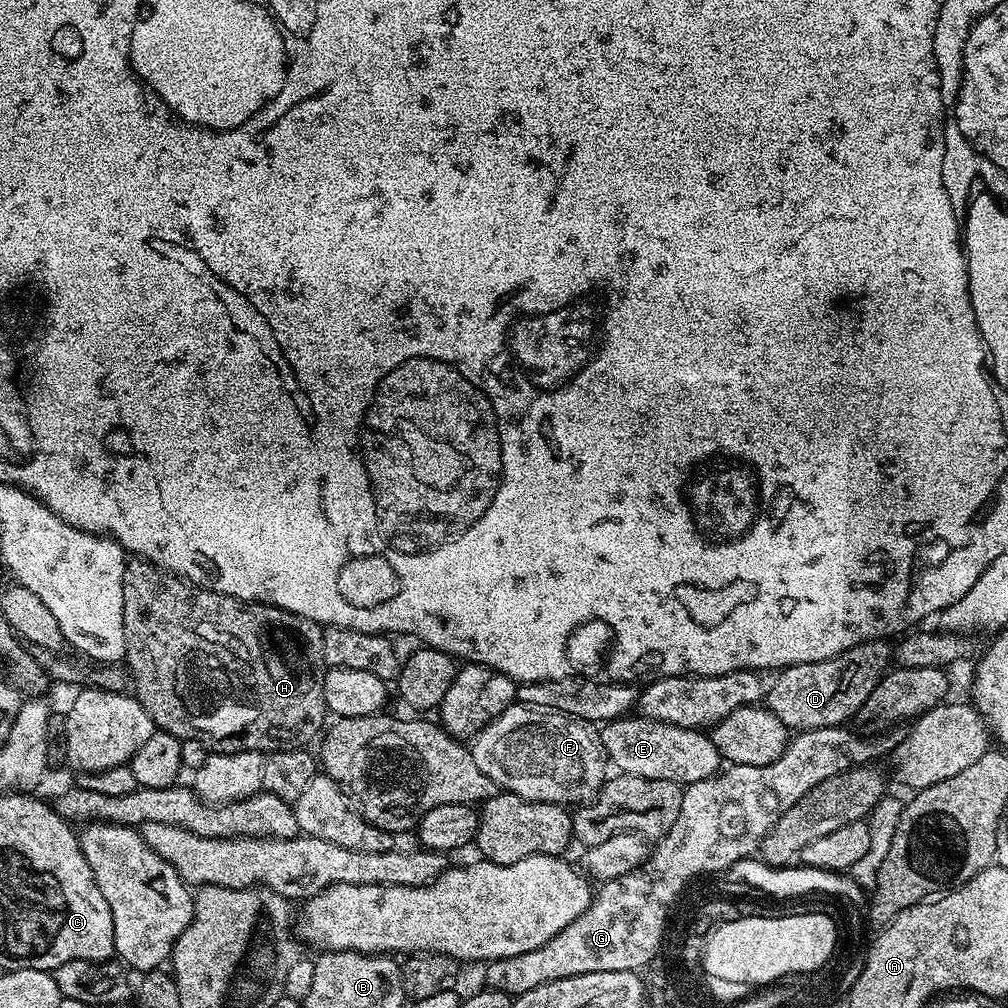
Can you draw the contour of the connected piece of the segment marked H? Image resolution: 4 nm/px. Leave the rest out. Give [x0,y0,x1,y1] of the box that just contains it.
[122,558,329,753]

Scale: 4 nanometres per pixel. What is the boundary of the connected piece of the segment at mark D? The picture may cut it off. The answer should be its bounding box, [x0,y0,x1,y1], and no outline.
[766,639,894,730]

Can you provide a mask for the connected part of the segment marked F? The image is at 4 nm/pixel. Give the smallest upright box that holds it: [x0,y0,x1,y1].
[470,702,610,804]

